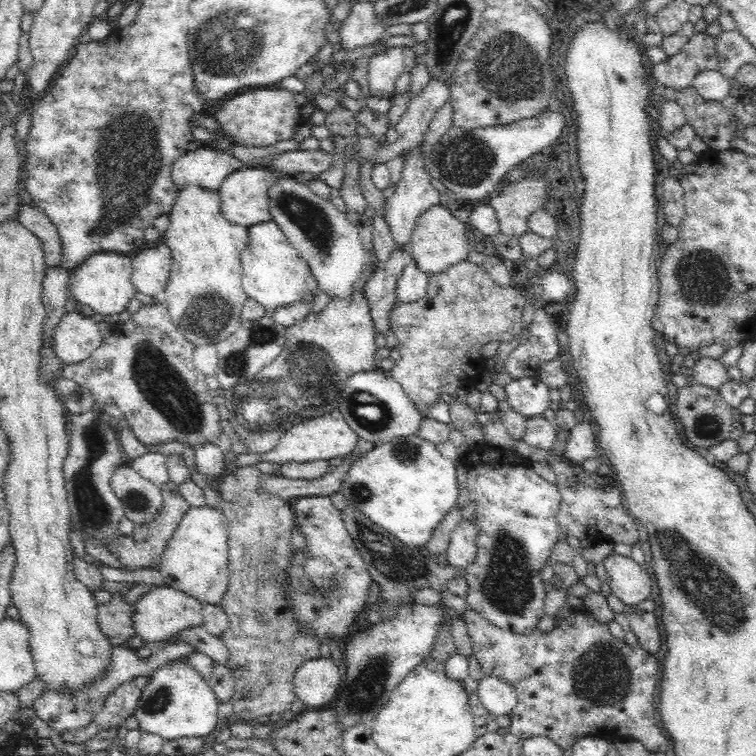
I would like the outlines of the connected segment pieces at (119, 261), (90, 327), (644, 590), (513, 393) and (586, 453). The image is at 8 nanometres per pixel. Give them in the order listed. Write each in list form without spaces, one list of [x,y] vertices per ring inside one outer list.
[[[94,253],[81,265],[72,271],[69,278],[70,297],[82,306],[91,308],[95,314],[114,315],[126,311],[128,302],[135,292],[131,283],[133,271],[131,265],[132,255],[120,253]]]
[[[72,312],[60,320],[53,334],[54,355],[62,365],[83,362],[101,346],[98,324]]]
[[[616,552],[605,558],[604,565],[606,584],[612,595],[621,600],[627,609],[652,598],[652,589],[656,584],[634,559]]]
[[[525,377],[514,380],[504,386],[506,404],[510,410],[529,419],[542,415],[550,406],[551,398],[548,394],[550,388],[536,377]]]
[[[579,422],[569,431],[570,440],[568,440],[564,456],[576,463],[600,457],[599,444],[596,444],[596,434],[588,422]]]

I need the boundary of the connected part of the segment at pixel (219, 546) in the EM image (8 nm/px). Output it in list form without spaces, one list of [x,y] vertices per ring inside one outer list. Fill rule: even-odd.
[[[190,507],[167,542],[159,572],[165,587],[194,597],[202,604],[219,606],[229,586],[229,520],[218,507]]]

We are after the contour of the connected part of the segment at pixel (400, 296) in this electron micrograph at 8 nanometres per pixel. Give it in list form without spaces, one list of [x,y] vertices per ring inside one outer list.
[[[414,261],[404,267],[395,288],[394,308],[416,303],[426,297],[429,275],[424,274]]]

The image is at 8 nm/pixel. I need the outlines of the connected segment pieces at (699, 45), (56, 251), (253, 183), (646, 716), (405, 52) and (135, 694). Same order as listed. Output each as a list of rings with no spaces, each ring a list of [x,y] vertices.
[[[705,31],[695,32],[678,54],[654,64],[652,78],[669,92],[690,86],[696,75],[702,72],[720,72],[720,55],[716,44],[718,36],[714,37]]]
[[[22,201],[17,207],[18,222],[26,227],[41,243],[45,256],[45,266],[60,265],[61,238],[56,225],[50,220],[50,215],[44,209]]]
[[[250,166],[248,169],[240,169],[230,173],[216,190],[219,196],[221,215],[228,222],[244,227],[270,221],[267,190],[282,176],[276,170],[260,168],[259,166]]]
[[[467,606],[463,615],[453,618],[451,633],[459,655],[474,656],[486,675],[497,676],[514,687],[517,705],[510,712],[510,733],[523,739],[544,736],[564,750],[579,738],[590,735],[602,737],[611,743],[636,739],[649,752],[666,752],[670,747],[668,738],[656,721],[654,708],[660,680],[658,660],[641,646],[632,647],[624,639],[614,637],[608,624],[595,620],[591,613],[574,609],[570,617],[556,618],[554,629],[549,632],[536,627],[528,634],[514,634],[513,631],[494,626],[478,611]]]
[[[410,45],[390,47],[384,53],[374,54],[367,69],[369,95],[389,99],[395,92],[398,76],[413,68],[414,58],[415,50]]]
[[[140,675],[116,688],[105,698],[88,726],[74,730],[61,730],[59,734],[62,742],[86,743],[93,740],[97,732],[114,725],[124,724],[125,720],[133,716],[138,708],[139,698],[148,682],[150,682],[150,675]]]

